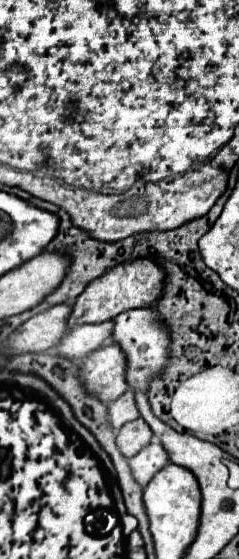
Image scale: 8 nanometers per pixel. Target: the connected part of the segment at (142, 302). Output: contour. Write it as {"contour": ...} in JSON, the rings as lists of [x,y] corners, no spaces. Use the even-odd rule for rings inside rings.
{"contour":[[[150,258],[128,260],[120,262],[110,272],[104,272],[100,278],[92,280],[86,290],[76,298],[72,314],[70,314],[70,328],[80,324],[102,324],[114,320],[118,312],[132,310],[132,308],[150,308],[158,296],[162,296],[162,288],[166,282],[166,270]]]}

